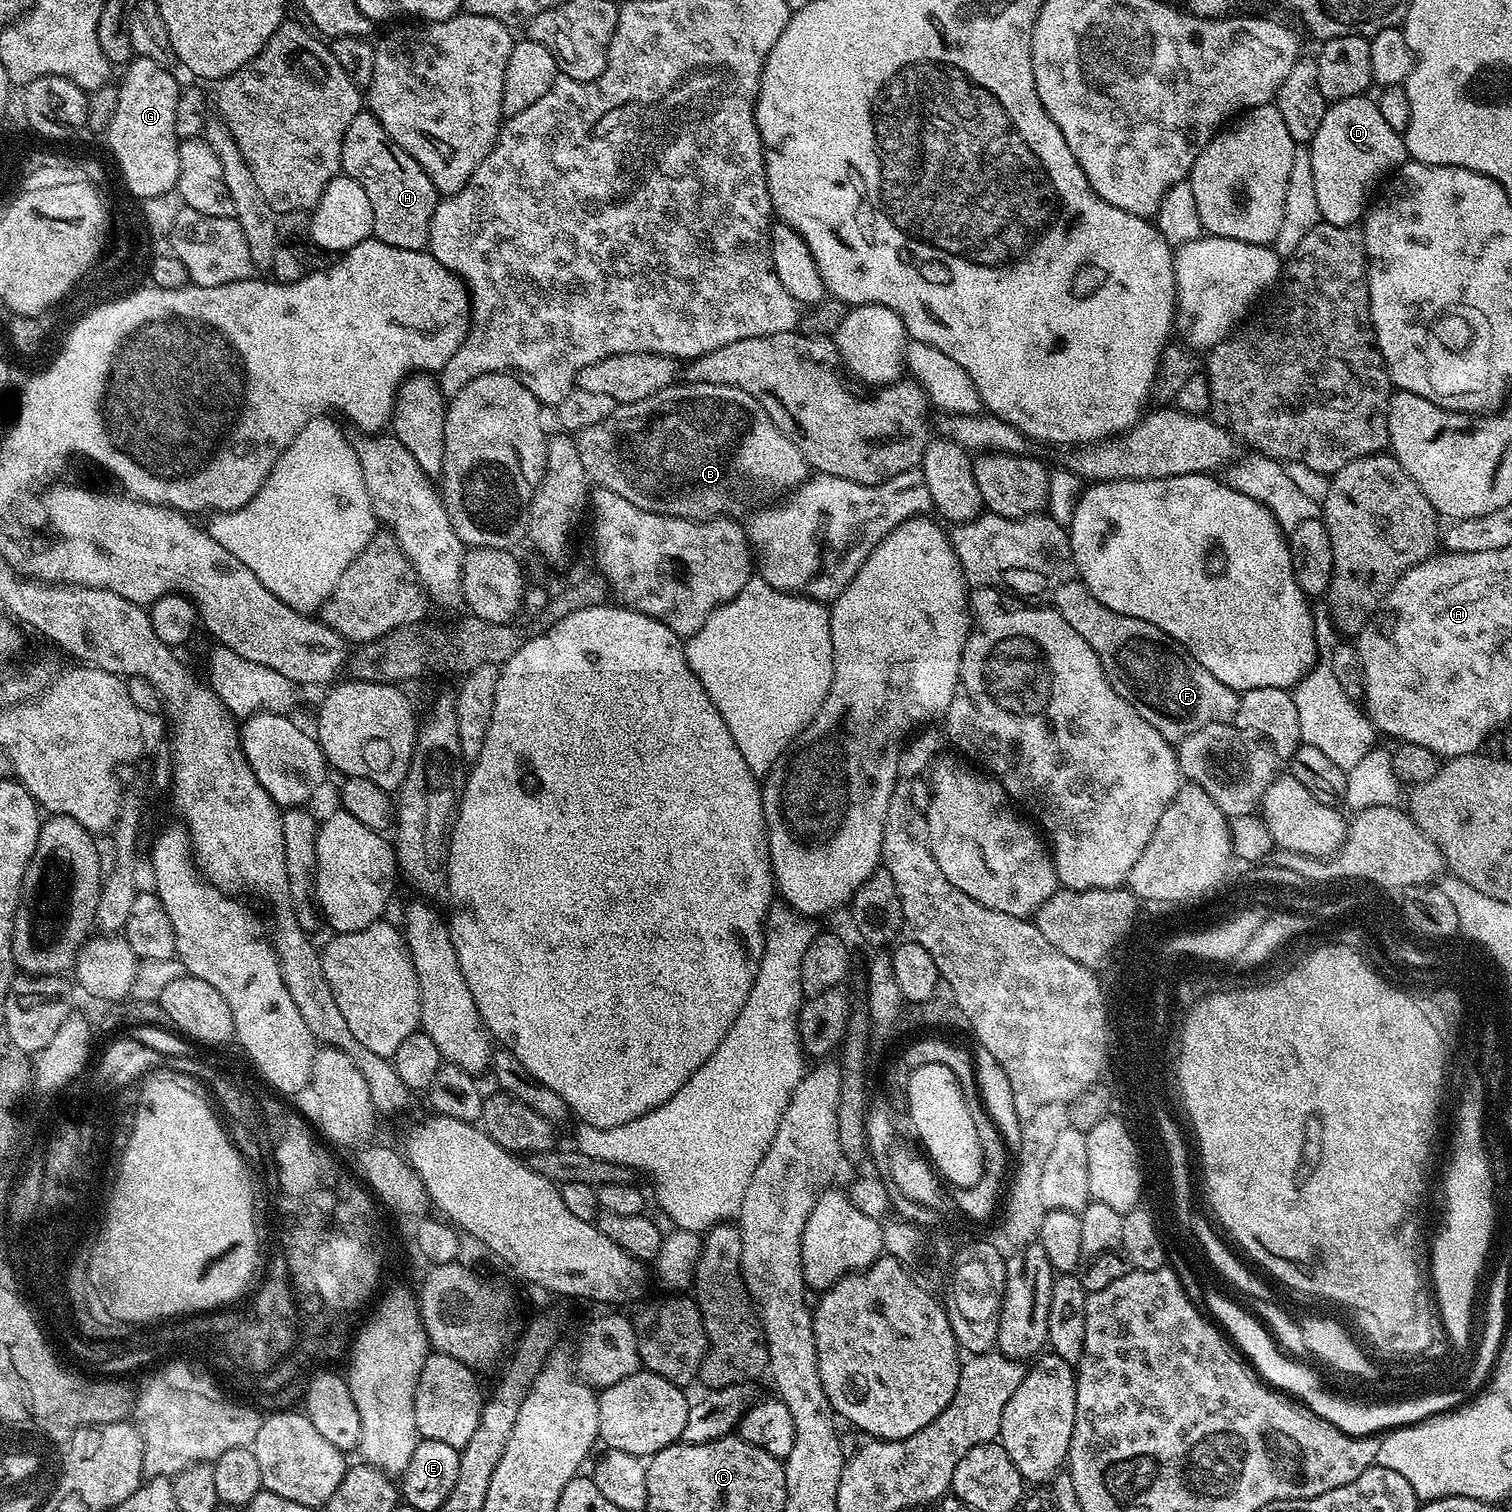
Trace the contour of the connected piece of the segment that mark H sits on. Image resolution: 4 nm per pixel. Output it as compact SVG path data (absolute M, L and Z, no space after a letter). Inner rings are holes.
M362 110L350 122L342 142L340 166L343 175L356 179L366 190L374 210L372 236L398 250L423 252L430 238L430 222L438 203L438 193L430 182L426 170L402 150L386 134L386 130L371 112Z

